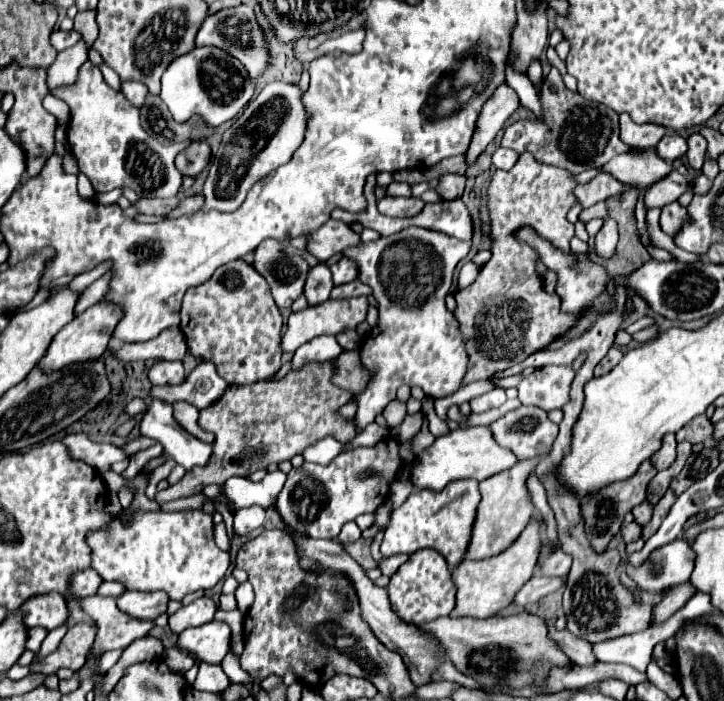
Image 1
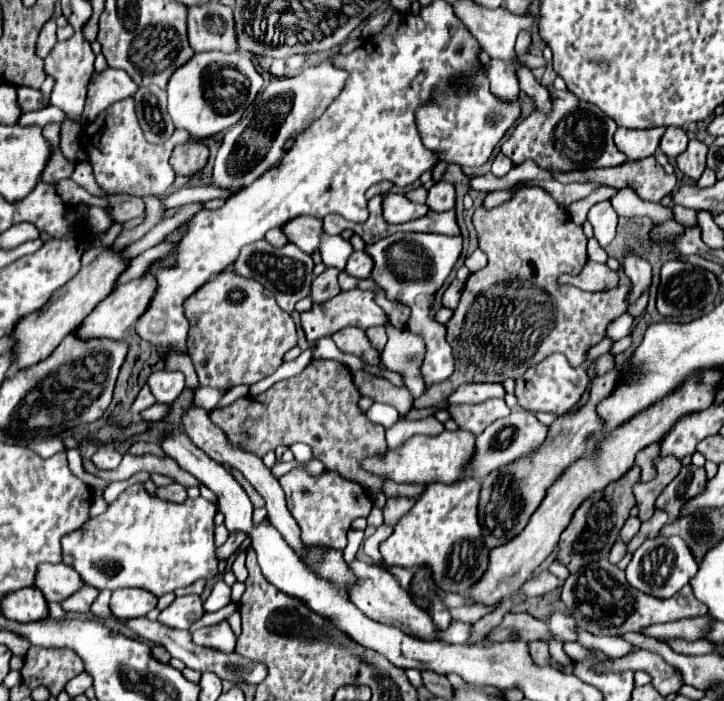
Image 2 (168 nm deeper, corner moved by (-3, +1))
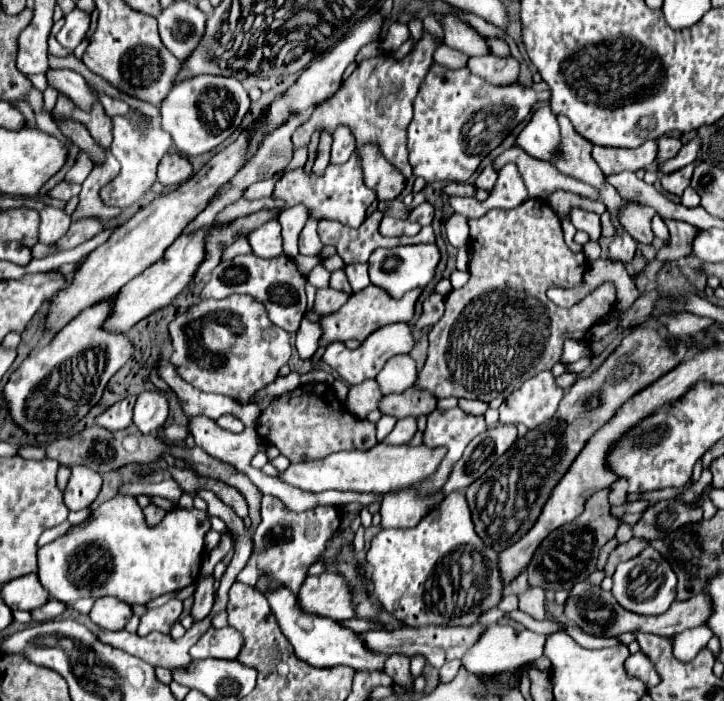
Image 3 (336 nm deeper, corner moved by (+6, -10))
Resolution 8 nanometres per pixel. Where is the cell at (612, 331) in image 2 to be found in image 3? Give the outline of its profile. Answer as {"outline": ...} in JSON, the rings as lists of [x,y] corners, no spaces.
{"outline":[[[585,338],[567,340],[561,362],[563,364],[571,364],[571,362],[577,362],[579,358],[583,358],[583,356],[589,356],[589,354],[591,354],[591,342],[589,340],[585,340]]]}

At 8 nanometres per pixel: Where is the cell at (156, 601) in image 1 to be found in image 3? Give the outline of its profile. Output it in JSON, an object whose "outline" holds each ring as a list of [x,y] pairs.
{"outline":[[[105,596],[95,602],[89,616],[101,630],[121,630],[133,616],[133,610],[129,604],[113,596]]]}

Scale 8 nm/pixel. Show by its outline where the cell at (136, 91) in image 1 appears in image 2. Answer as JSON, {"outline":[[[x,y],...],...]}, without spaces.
{"outline":[[[104,69],[102,73],[94,71],[90,85],[88,85],[88,97],[86,97],[86,107],[80,117],[80,125],[86,125],[86,121],[94,121],[98,113],[102,113],[106,107],[112,103],[132,97],[136,93],[138,85],[130,81],[128,73],[120,69]]]}

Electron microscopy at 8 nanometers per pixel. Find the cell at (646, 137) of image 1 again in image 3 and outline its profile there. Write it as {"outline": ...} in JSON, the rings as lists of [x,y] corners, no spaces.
{"outline":[[[647,140],[645,144],[625,150],[625,148],[609,148],[609,146],[595,146],[593,158],[605,174],[619,174],[619,172],[635,172],[639,168],[647,168],[657,154],[657,142]]]}

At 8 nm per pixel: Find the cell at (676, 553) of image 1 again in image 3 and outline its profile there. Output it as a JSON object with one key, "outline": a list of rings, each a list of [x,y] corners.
{"outline":[[[645,548],[629,562],[621,562],[613,574],[613,596],[617,602],[637,614],[661,614],[677,596],[677,576],[669,562],[653,548]]]}

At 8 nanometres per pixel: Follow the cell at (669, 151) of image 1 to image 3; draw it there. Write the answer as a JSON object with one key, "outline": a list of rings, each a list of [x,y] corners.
{"outline":[[[661,136],[657,140],[657,144],[659,144],[659,148],[657,148],[657,164],[663,164],[665,160],[673,158],[683,146],[679,138],[671,138],[671,136]]]}

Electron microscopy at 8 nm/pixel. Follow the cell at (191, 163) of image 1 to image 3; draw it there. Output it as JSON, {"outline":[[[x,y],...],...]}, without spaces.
{"outline":[[[165,154],[161,158],[159,170],[157,170],[157,180],[165,186],[179,186],[185,180],[193,176],[193,166],[191,162],[181,156],[181,154]]]}

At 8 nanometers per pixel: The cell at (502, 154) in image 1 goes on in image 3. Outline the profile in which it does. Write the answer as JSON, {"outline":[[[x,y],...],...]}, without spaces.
{"outline":[[[487,166],[487,168],[483,168],[483,172],[477,176],[475,186],[477,186],[477,188],[491,190],[491,188],[495,186],[495,182],[497,182],[497,170],[491,168],[491,166]]]}

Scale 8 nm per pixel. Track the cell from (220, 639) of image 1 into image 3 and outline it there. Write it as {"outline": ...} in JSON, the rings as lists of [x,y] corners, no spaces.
{"outline":[[[231,626],[227,628],[209,628],[199,642],[189,650],[191,658],[225,658],[233,660],[237,658],[237,652],[241,650],[241,636],[233,632]]]}

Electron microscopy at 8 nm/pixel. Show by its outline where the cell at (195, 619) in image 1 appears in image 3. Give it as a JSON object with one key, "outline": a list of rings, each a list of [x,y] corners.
{"outline":[[[169,600],[165,606],[161,608],[153,608],[153,610],[147,610],[147,614],[141,618],[141,624],[139,624],[139,630],[137,634],[139,636],[145,636],[149,632],[165,632],[169,634],[171,632],[171,626],[175,622],[179,622],[179,616],[183,612],[183,604],[181,600]]]}

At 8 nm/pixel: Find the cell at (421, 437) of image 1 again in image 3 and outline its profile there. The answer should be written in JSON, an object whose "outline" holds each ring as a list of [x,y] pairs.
{"outline":[[[459,398],[459,406],[472,415],[483,415],[487,412],[489,404],[483,400],[467,400],[467,398]]]}

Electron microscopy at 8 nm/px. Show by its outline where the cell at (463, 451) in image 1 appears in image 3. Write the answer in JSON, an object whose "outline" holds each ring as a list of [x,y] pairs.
{"outline":[[[375,444],[369,450],[351,450],[351,452],[335,452],[321,460],[291,464],[283,474],[281,480],[287,484],[299,486],[301,490],[309,492],[323,492],[323,490],[355,490],[355,492],[391,492],[397,488],[407,488],[409,484],[417,484],[431,474],[437,472],[447,448],[429,448],[421,446],[389,446],[389,444]]]}

